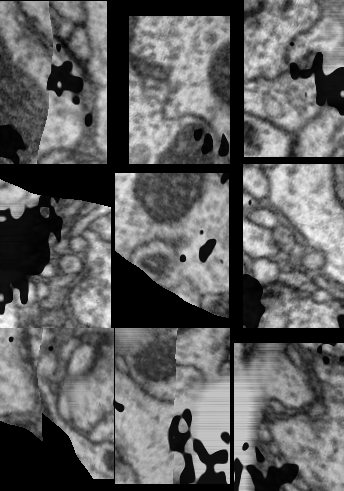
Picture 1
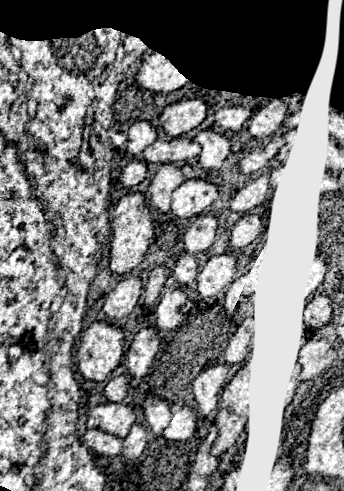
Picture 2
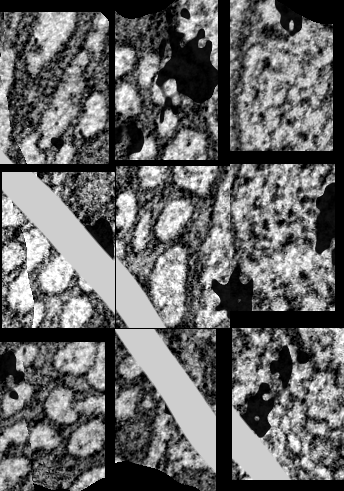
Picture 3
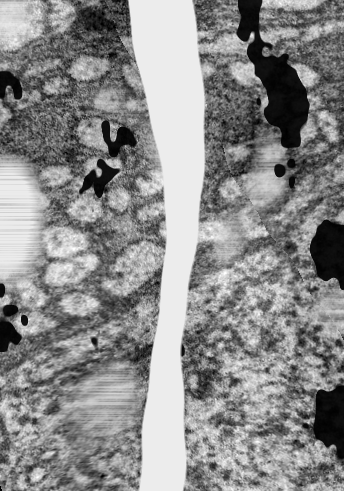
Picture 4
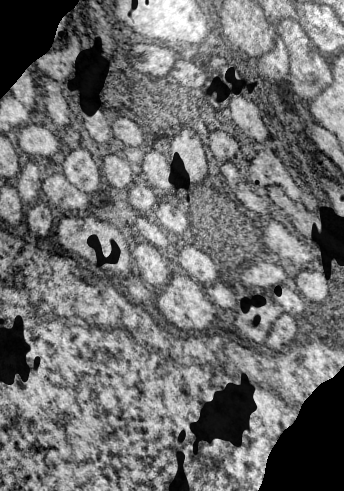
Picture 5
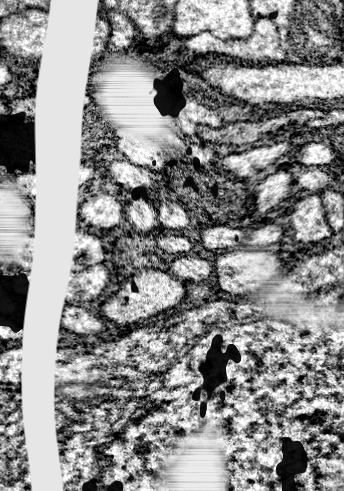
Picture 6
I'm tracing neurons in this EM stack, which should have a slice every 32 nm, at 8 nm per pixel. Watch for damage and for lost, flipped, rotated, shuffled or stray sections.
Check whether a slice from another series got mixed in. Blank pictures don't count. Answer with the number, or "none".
1

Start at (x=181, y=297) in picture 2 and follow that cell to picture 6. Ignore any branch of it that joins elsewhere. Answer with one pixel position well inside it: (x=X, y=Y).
(x=172, y=215)

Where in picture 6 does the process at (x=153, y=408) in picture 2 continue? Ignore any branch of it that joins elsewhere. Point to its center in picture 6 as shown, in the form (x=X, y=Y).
(x=276, y=188)

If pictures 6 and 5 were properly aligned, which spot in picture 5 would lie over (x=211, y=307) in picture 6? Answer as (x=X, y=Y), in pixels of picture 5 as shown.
(x=136, y=313)

